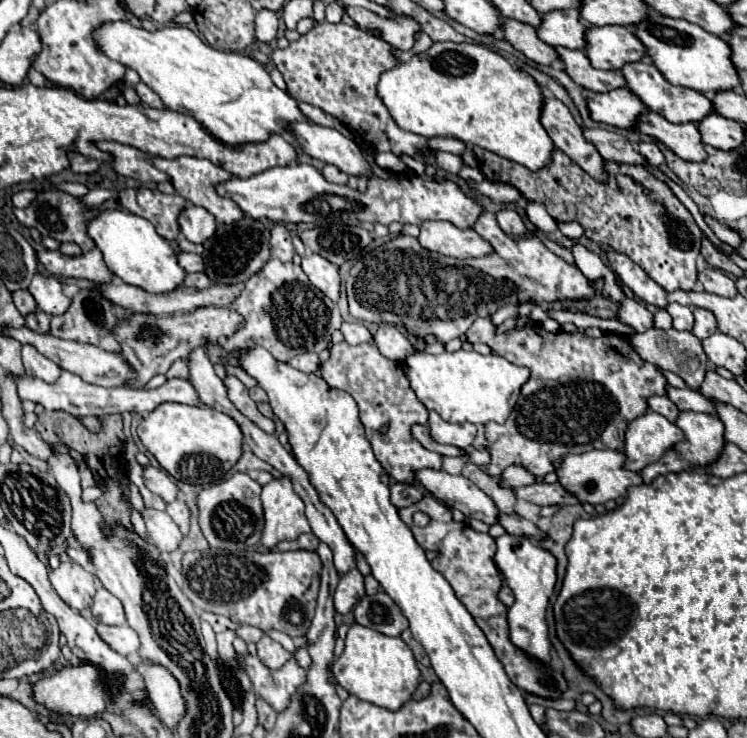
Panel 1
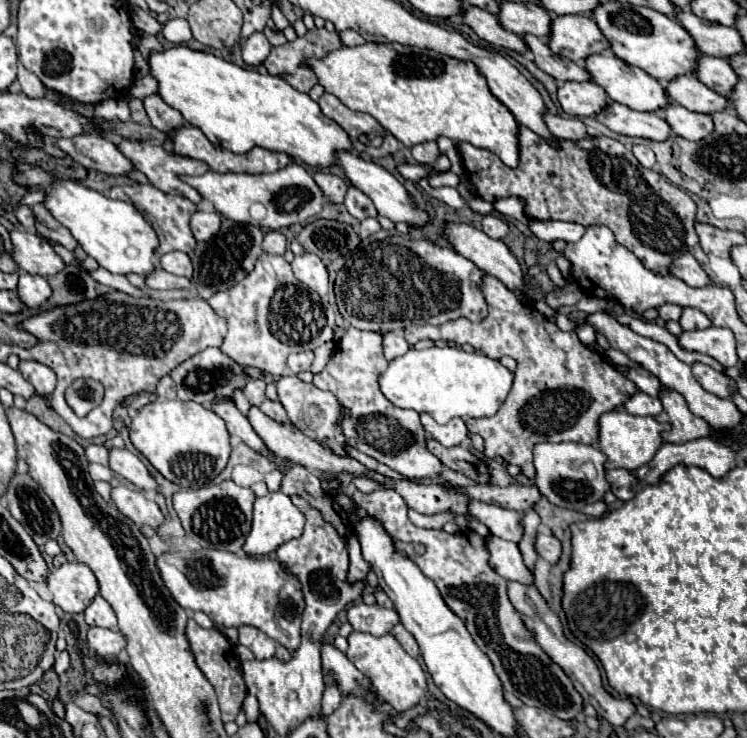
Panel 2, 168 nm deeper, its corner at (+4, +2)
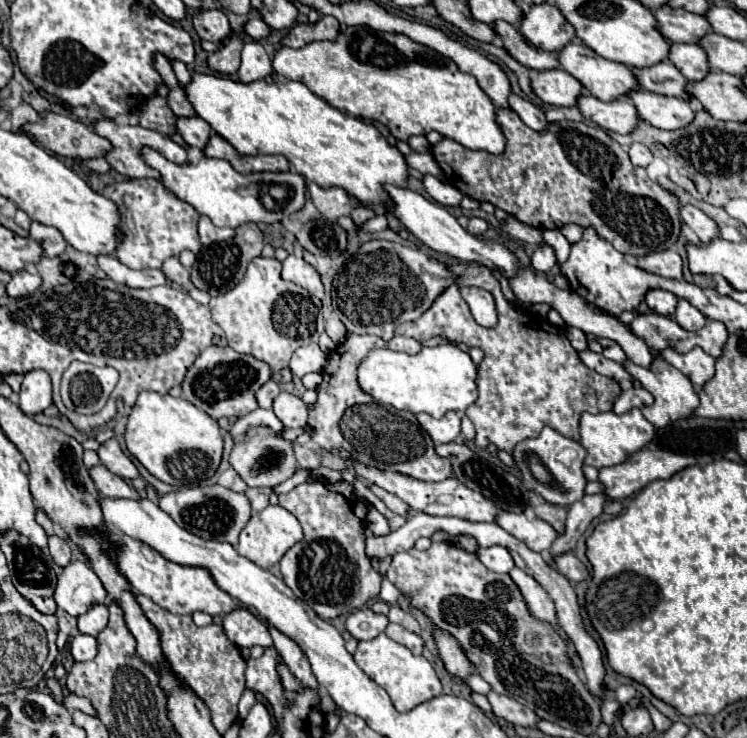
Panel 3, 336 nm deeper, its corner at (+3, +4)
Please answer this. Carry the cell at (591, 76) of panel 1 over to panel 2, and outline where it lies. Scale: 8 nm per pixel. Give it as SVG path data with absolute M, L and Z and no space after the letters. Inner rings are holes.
M525 36L523 40L535 54L535 64L557 82L589 82L589 72L585 72L585 66L575 64L573 60L565 60L555 52L549 52L549 44L539 40L537 36Z

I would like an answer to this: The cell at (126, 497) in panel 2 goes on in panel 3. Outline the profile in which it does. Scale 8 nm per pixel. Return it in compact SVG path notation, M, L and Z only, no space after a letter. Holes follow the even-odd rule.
M102 464L92 466L88 472L90 472L90 478L94 480L94 484L96 484L96 488L98 488L100 494L110 496L110 498L136 498L136 500L140 498L138 492L126 480L122 480L116 474L112 474Z

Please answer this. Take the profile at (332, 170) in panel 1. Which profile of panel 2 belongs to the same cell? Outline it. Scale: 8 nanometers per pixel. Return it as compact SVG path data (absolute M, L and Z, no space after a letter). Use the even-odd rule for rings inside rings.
M317 170L317 172L313 172L313 178L319 184L319 188L323 190L323 194L325 194L327 200L331 200L333 204L343 202L345 192L347 192L347 184L345 184L345 180L341 176Z

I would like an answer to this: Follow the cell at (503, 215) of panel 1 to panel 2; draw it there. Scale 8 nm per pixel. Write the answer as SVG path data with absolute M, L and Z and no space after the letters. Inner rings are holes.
M487 214L483 218L483 222L481 222L481 230L489 238L495 238L495 240L501 240L501 238L505 238L509 234L509 226L499 214Z

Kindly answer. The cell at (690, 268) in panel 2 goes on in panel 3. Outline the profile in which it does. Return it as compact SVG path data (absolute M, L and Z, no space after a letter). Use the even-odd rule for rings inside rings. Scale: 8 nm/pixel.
M662 250L662 252L638 256L636 266L646 272L658 274L662 278L682 280L682 258L674 250Z

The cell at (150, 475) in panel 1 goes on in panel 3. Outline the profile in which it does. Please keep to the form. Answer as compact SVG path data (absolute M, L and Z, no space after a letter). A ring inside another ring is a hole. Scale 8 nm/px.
M112 438L112 440L106 440L106 442L98 448L98 456L100 456L100 462L102 462L110 472L114 472L116 476L122 476L124 480L138 478L136 466L134 466L132 460L120 450L120 444L118 444L114 438Z

